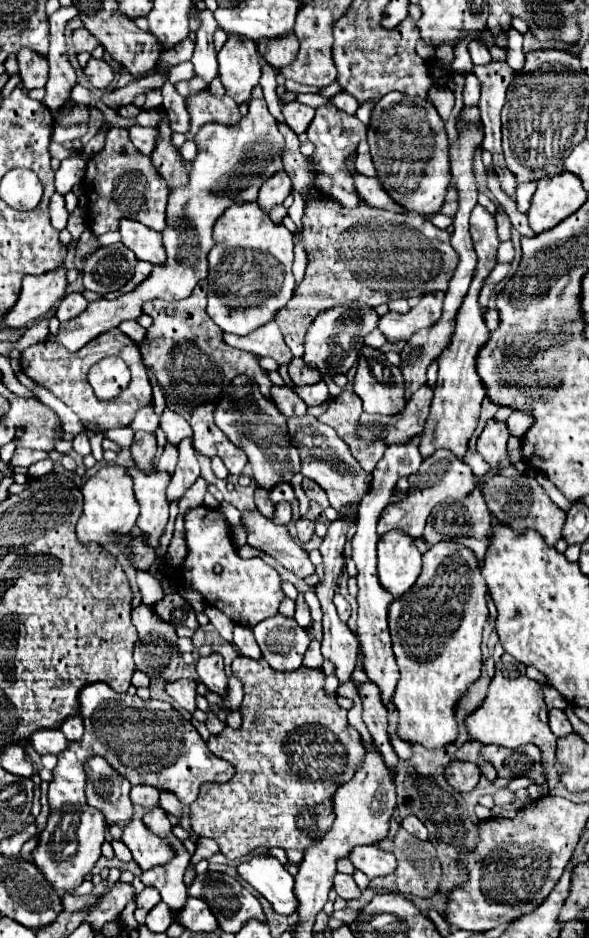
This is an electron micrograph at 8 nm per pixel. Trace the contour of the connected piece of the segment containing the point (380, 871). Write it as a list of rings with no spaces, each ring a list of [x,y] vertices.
[[[363,846],[351,852],[351,862],[357,870],[361,870],[367,878],[393,874],[397,868],[397,858],[391,852],[383,852],[377,846]]]

